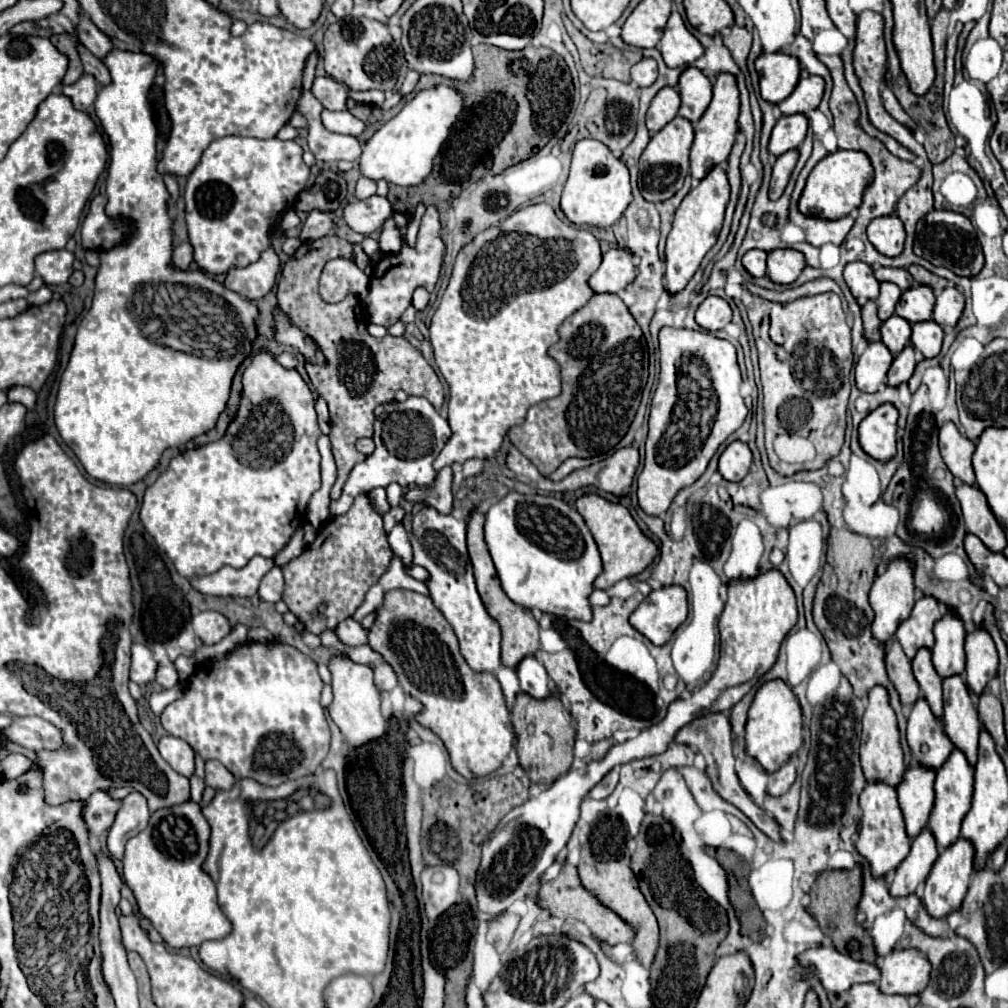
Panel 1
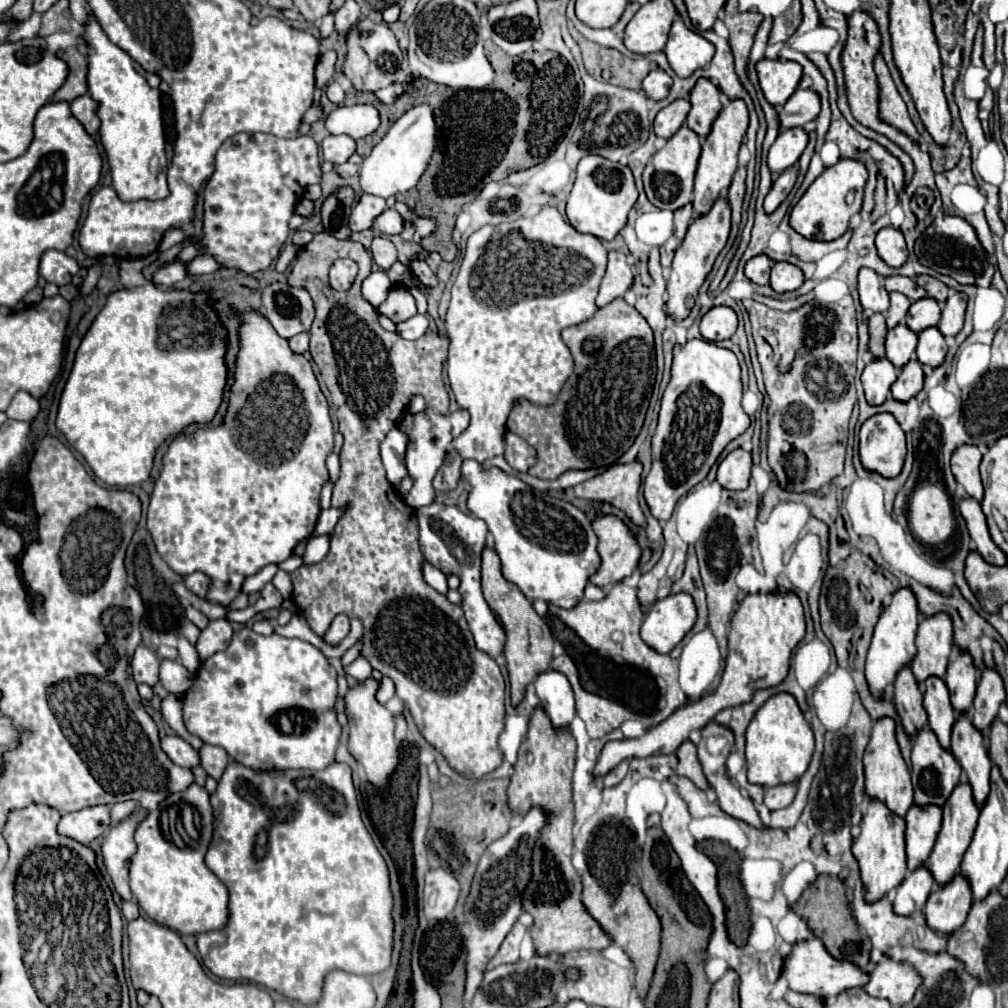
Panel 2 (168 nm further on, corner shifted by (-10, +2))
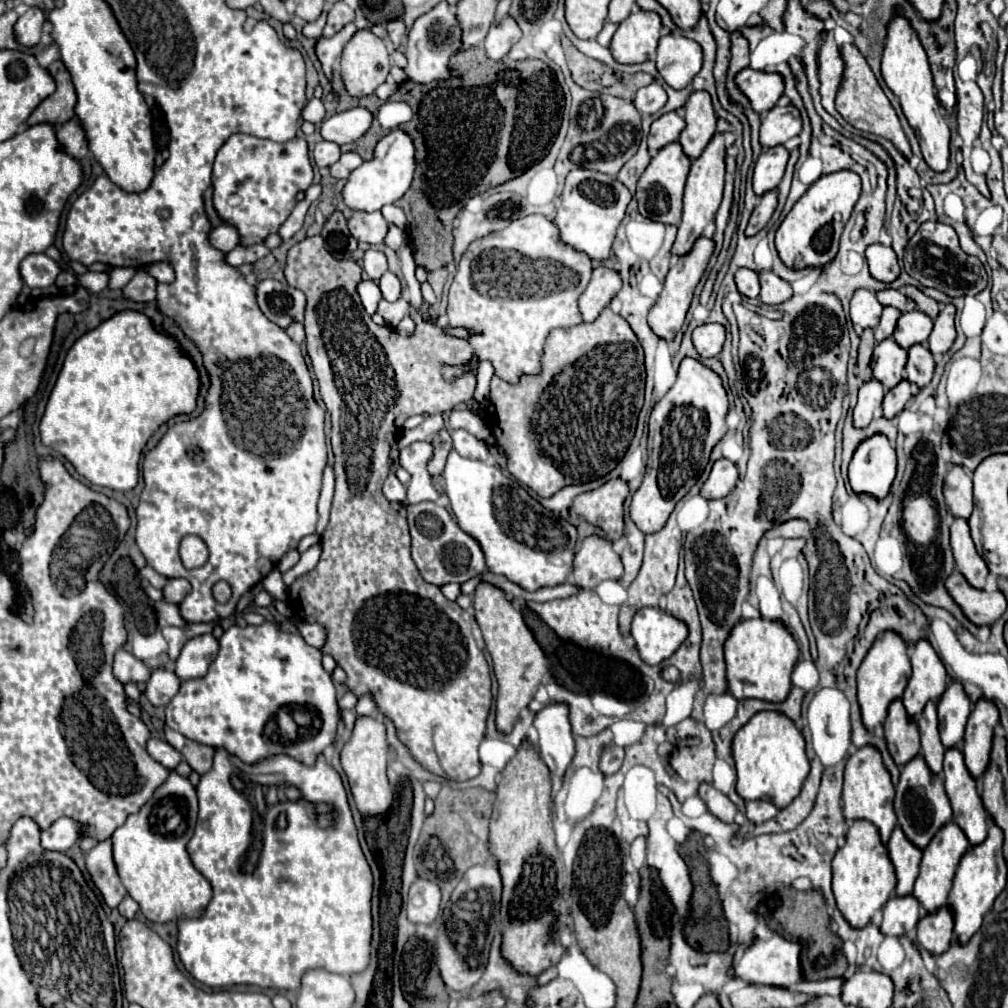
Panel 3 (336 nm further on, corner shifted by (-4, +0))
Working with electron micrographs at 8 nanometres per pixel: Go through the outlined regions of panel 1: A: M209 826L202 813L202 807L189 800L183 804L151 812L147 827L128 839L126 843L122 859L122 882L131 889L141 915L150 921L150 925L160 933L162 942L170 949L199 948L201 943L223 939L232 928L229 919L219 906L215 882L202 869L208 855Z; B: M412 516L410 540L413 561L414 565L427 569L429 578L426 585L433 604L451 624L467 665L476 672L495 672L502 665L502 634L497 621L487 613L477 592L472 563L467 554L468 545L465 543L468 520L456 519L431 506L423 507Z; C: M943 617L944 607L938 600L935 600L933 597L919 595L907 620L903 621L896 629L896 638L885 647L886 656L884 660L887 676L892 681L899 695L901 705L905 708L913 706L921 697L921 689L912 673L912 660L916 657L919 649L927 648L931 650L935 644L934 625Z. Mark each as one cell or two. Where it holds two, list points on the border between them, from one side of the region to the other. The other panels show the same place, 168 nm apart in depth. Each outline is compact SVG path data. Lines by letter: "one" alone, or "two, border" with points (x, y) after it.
A: one
B: one
C: two, border (894, 639), (902, 649), (911, 660)

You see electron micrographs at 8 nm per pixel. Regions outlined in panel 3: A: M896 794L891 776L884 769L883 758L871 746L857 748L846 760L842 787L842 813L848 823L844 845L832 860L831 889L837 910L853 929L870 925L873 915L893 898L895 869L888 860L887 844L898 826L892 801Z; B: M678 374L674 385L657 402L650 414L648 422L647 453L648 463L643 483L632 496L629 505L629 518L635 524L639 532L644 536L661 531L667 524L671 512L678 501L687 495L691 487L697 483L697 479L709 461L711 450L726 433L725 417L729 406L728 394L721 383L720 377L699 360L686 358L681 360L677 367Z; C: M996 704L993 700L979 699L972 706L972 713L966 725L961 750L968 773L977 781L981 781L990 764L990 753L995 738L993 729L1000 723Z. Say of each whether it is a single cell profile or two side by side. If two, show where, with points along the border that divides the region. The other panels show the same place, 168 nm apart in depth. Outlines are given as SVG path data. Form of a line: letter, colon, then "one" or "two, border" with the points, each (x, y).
A: two, border (848, 823), (857, 819), (863, 819), (871, 823), (878, 833), (879, 841), (885, 846)
B: one
C: one

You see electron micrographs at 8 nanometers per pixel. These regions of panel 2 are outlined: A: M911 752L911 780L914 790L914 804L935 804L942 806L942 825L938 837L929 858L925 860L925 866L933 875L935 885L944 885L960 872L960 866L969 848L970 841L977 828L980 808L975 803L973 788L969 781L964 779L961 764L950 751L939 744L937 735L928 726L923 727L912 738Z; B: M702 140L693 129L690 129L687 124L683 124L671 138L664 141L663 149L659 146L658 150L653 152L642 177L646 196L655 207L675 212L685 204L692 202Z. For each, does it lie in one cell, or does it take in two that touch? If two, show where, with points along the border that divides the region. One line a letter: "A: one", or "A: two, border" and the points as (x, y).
A: two, border (963, 777), (944, 800), (943, 805)
B: one

